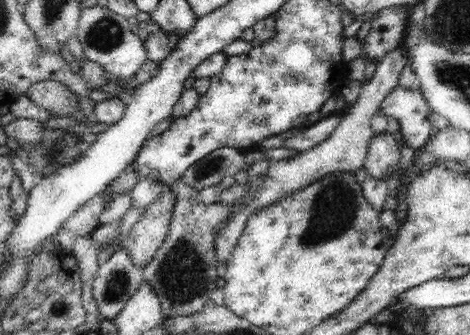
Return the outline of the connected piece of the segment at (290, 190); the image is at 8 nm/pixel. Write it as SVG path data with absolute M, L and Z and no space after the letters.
M401 46L388 52L377 64L371 80L364 80L362 82L361 91L356 103L352 108L345 109L345 111L341 112L342 116L339 121L339 126L330 134L330 138L324 140L318 146L314 146L311 150L300 152L296 157L271 161L268 172L266 173L267 178L264 187L258 194L252 197L250 204L246 204L238 214L232 214L222 224L222 230L218 232L218 238L216 238L215 243L216 257L219 263L226 264L230 256L232 256L232 252L234 252L234 248L236 248L238 242L237 240L240 238L247 220L254 211L264 208L268 203L278 200L280 197L294 194L294 192L310 186L312 182L320 180L320 177L326 174L332 174L332 172L354 173L363 167L370 142L376 135L376 132L371 128L370 121L379 112L379 108L386 95L390 94L393 88L399 86L398 78L400 78L400 73L406 63L406 52L403 52Z

